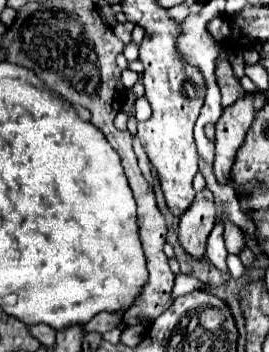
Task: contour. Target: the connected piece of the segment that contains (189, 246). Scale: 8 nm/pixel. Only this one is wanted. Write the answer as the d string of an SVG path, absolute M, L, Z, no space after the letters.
M203 188L201 192L195 194L191 206L181 216L179 244L187 254L201 258L205 254L205 242L213 226L215 226L213 194L207 188Z

